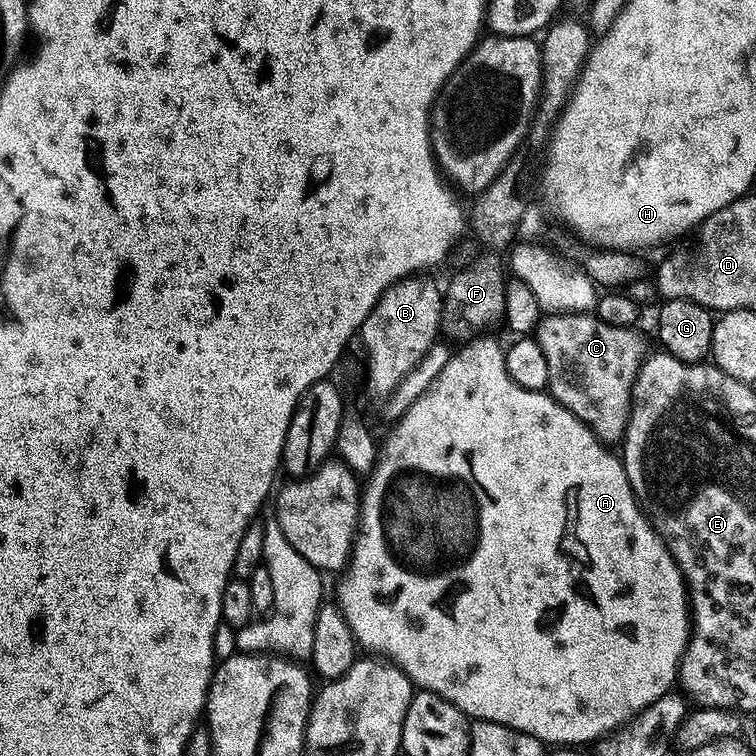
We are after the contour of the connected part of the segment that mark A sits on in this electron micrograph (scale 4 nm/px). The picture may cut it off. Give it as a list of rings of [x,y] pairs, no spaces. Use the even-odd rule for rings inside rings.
[[[492,338],[469,340],[463,346],[457,347],[460,349],[457,352],[453,351],[449,355],[446,366],[442,366],[442,374],[438,374],[438,378],[434,378],[434,382],[430,382],[430,386],[424,391],[422,398],[418,398],[418,402],[414,402],[414,406],[410,406],[410,410],[406,410],[406,414],[391,425],[392,433],[385,438],[384,444],[382,440],[379,445],[378,455],[370,469],[370,475],[367,477],[367,479],[369,478],[368,485],[365,483],[362,488],[358,527],[346,567],[339,577],[339,579],[341,578],[340,585],[336,588],[334,600],[340,613],[346,618],[356,643],[361,649],[369,648],[372,651],[369,653],[375,654],[387,663],[401,668],[405,676],[412,681],[417,689],[438,694],[472,720],[489,720],[490,722],[505,724],[514,730],[538,738],[540,743],[545,746],[551,746],[551,744],[586,744],[588,742],[590,744],[615,733],[621,725],[635,717],[632,716],[635,712],[640,712],[643,708],[650,707],[655,700],[662,699],[671,690],[672,684],[674,688],[678,680],[680,659],[684,657],[684,649],[687,648],[690,639],[688,590],[684,583],[684,575],[680,573],[680,567],[674,562],[670,550],[652,528],[652,524],[640,508],[640,503],[636,501],[635,494],[632,493],[623,459],[617,453],[616,457],[612,453],[615,451],[611,447],[601,444],[597,436],[573,412],[566,410],[547,391],[531,392],[522,386],[518,386],[518,382],[514,382],[506,370],[505,349],[502,344],[500,348],[498,341],[488,339]]]

